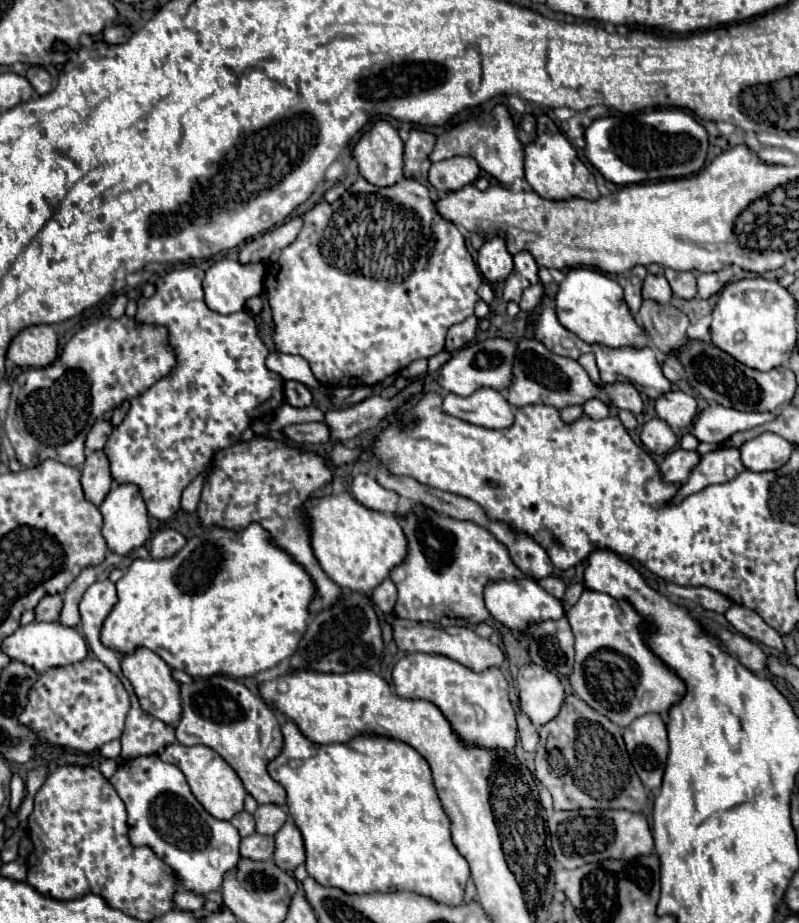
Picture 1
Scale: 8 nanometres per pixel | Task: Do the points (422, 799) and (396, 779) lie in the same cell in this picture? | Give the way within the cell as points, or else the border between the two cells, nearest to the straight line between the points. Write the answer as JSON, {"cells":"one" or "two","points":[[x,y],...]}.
{"cells":"one","points":[[413,787]]}

